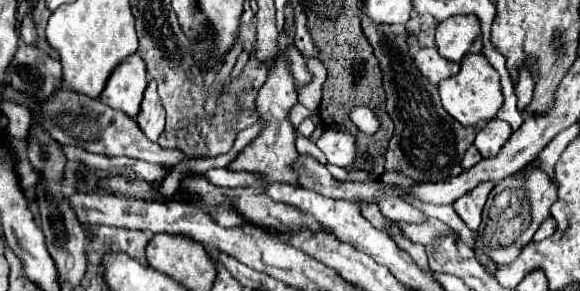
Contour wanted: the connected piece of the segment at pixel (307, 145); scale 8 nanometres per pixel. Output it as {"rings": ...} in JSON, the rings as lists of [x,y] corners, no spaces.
{"rings":[[[294,128],[294,136],[296,136],[295,146],[300,154],[310,154],[313,158],[316,158],[322,165],[327,164],[327,160],[323,152],[316,146],[315,143],[309,139],[301,136],[298,133],[298,128]]]}

